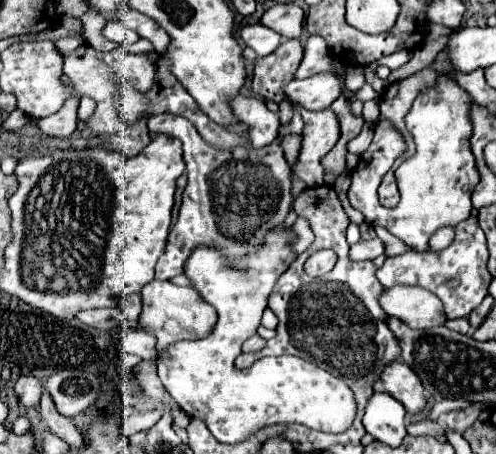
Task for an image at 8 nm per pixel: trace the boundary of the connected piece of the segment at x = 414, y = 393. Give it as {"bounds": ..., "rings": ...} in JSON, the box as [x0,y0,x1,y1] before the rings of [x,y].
{"bounds":[374,362,426,414],"rings":[[[404,362],[388,364],[382,370],[378,382],[374,384],[374,390],[386,392],[392,398],[396,398],[398,402],[402,402],[402,406],[408,410],[408,414],[418,414],[426,406],[424,386],[422,386],[420,378]]]}

